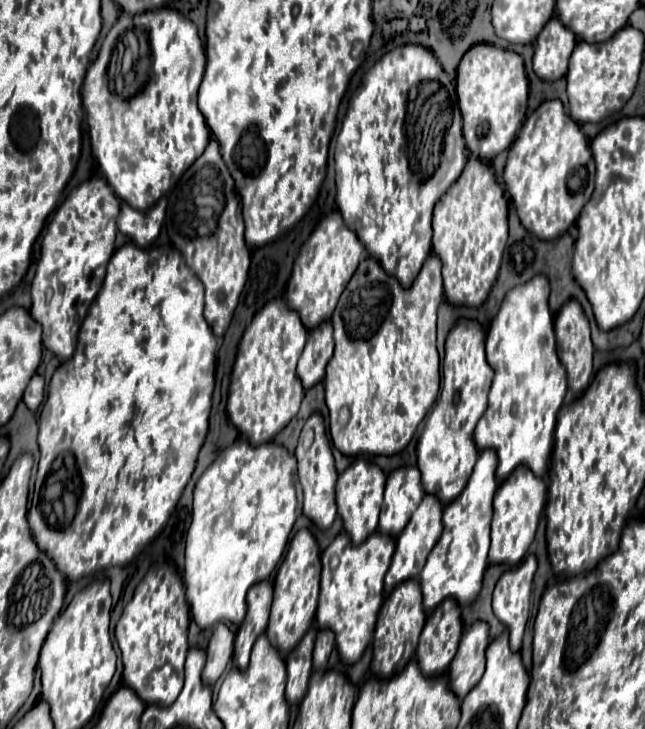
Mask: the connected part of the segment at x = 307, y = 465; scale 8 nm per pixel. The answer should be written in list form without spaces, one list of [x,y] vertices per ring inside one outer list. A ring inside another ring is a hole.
[[[312,414],[302,430],[300,444],[296,448],[298,458],[298,480],[304,490],[304,516],[308,516],[318,528],[330,528],[336,518],[336,498],[334,498],[334,486],[336,486],[336,468],[332,458],[332,448],[326,436],[326,428],[320,414]]]

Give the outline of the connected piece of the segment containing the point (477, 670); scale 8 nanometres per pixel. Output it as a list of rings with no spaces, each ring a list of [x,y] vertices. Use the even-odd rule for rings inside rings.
[[[474,622],[466,632],[462,634],[458,652],[454,656],[454,662],[450,664],[450,690],[456,694],[458,700],[462,700],[482,678],[484,674],[484,652],[490,644],[488,638],[488,624],[486,622]]]

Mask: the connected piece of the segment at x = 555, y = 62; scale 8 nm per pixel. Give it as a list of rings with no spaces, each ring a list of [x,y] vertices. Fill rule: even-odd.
[[[554,16],[534,42],[534,72],[538,78],[548,82],[564,78],[574,46],[576,36]]]

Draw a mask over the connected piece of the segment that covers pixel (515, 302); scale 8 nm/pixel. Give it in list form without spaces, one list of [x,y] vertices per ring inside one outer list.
[[[538,274],[530,282],[520,284],[512,288],[506,298],[502,300],[502,306],[496,314],[496,318],[490,324],[488,336],[486,336],[486,360],[494,370],[494,382],[490,388],[490,402],[488,410],[480,418],[476,430],[474,430],[474,442],[480,450],[492,448],[498,452],[498,474],[496,478],[504,482],[510,472],[524,464],[528,466],[534,476],[542,476],[548,466],[548,458],[554,448],[554,426],[558,410],[566,396],[566,370],[558,360],[556,354],[556,342],[554,342],[554,316],[548,306],[550,296],[550,284],[548,278]]]

